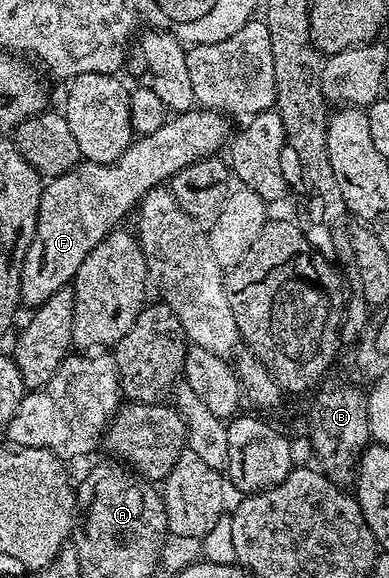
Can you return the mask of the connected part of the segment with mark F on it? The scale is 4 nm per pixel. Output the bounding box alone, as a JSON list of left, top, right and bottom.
[19,109,231,309]

